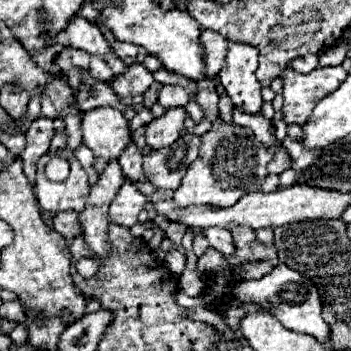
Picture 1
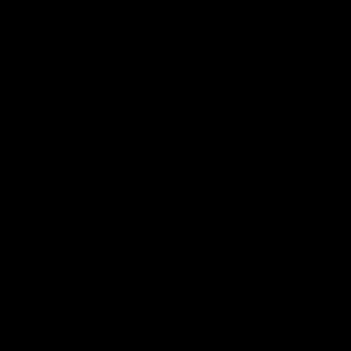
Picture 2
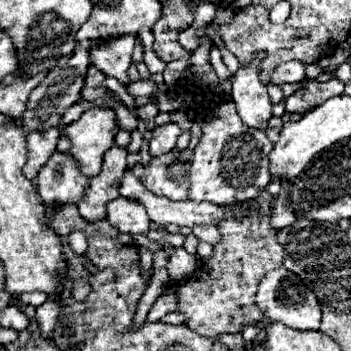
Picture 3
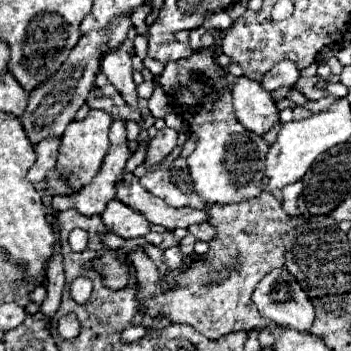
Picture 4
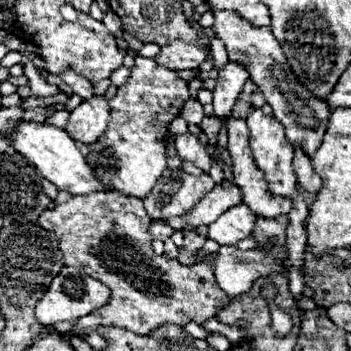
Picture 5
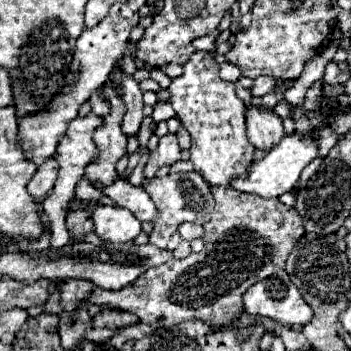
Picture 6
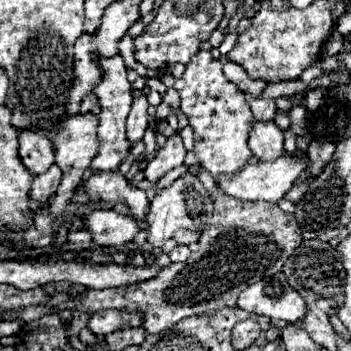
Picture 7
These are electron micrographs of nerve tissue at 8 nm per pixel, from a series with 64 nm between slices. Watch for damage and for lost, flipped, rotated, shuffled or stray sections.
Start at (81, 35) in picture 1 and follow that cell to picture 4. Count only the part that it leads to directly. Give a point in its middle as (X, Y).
(118, 65)

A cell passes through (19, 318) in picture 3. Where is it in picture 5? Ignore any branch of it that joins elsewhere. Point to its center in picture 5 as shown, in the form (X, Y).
(348, 318)

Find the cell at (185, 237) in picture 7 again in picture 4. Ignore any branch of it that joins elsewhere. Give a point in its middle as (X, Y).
(206, 233)

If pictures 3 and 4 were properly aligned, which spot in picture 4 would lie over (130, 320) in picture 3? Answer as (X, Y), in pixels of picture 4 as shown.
(132, 322)

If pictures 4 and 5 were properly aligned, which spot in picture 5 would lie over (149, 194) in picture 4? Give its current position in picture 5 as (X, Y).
(204, 196)

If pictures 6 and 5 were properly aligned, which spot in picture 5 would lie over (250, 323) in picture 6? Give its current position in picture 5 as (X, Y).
(107, 320)

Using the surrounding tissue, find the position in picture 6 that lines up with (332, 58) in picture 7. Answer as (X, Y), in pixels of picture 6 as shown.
(330, 56)

